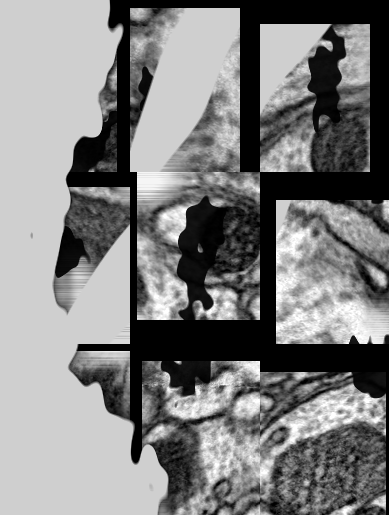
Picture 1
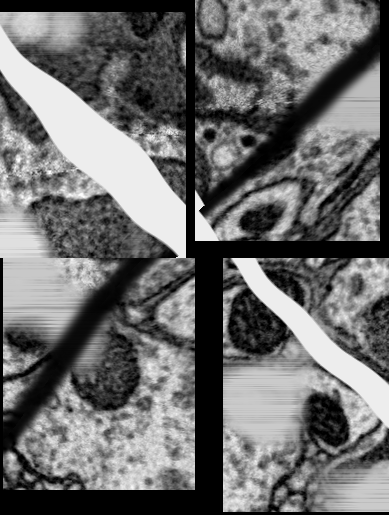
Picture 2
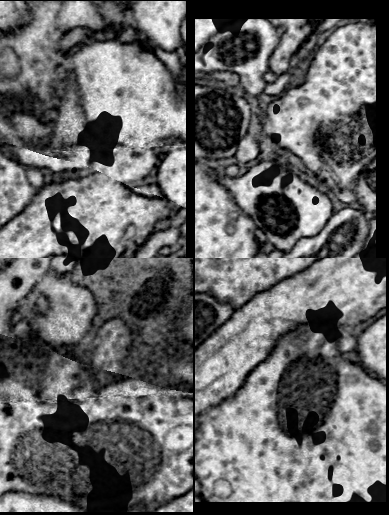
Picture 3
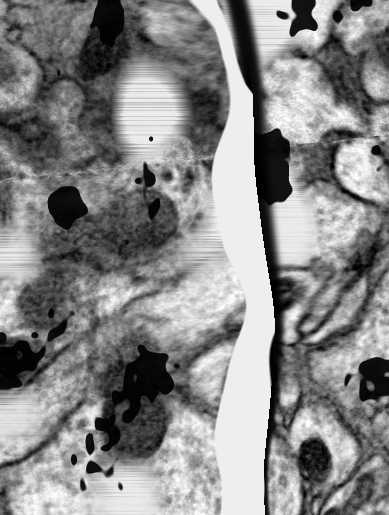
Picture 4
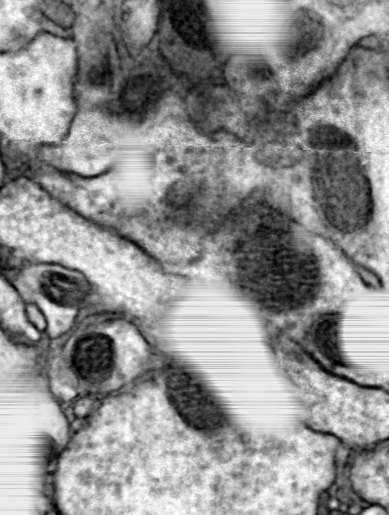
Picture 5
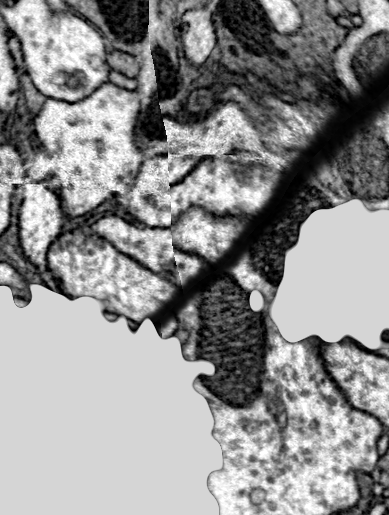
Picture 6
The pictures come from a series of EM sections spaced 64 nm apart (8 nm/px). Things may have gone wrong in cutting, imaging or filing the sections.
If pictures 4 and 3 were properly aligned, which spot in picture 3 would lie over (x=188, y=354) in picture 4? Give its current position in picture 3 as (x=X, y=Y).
(x=363, y=319)

